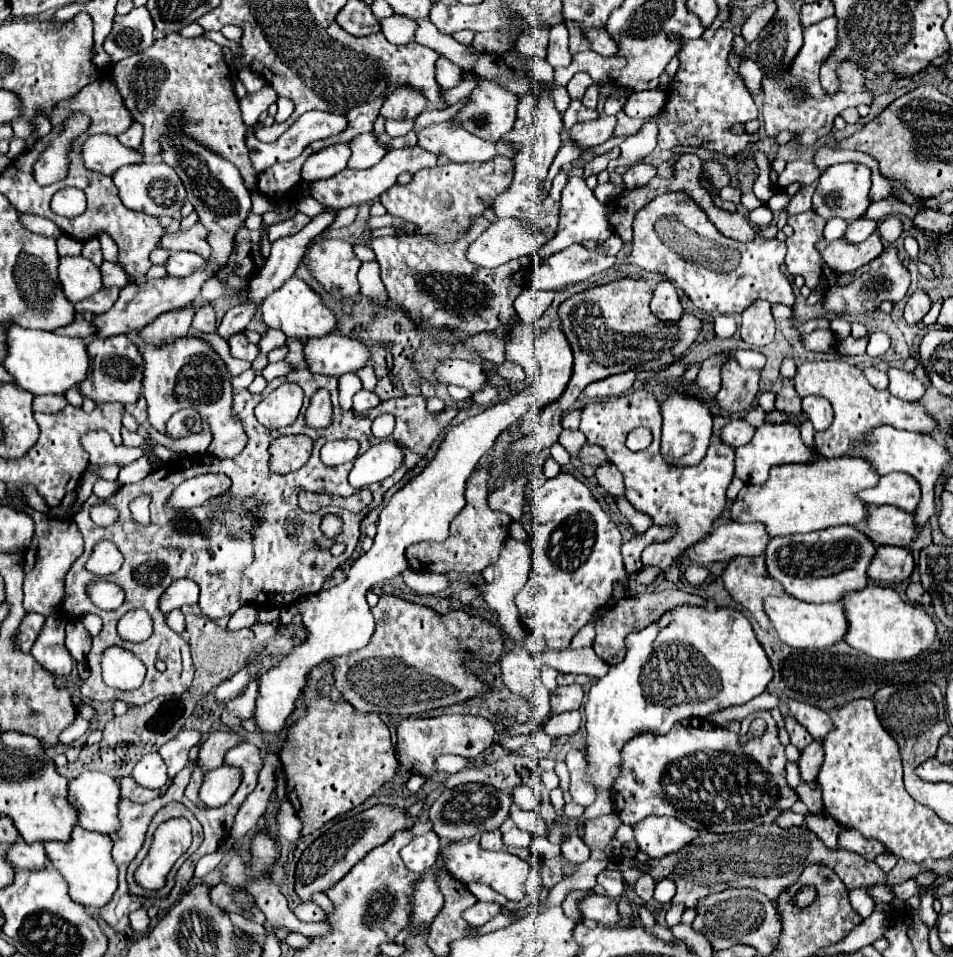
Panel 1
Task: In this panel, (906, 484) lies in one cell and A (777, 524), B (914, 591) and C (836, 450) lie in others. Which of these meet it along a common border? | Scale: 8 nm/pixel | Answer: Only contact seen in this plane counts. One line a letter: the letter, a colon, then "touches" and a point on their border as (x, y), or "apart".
A: touches (865, 489)
B: apart
C: apart

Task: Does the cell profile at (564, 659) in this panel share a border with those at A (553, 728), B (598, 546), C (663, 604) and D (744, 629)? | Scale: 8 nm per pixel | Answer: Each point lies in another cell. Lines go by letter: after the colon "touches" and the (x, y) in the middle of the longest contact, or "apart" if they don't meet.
A: apart
B: touches (558, 649)
C: touches (600, 657)
D: touches (603, 675)

